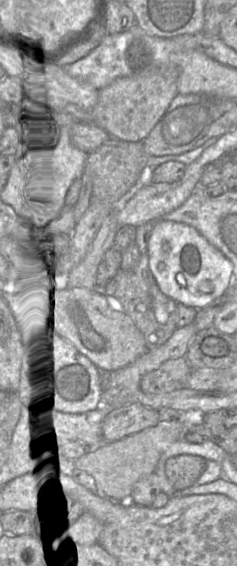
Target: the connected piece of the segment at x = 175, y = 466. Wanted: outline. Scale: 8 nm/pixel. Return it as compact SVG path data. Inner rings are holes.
M178 455L165 463L166 477L175 491L195 485L206 467L206 460L199 456Z

